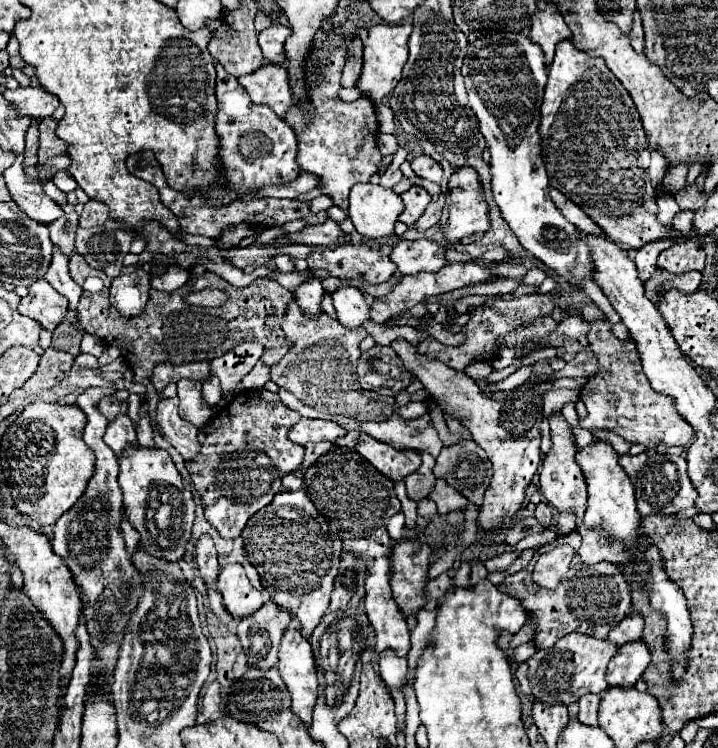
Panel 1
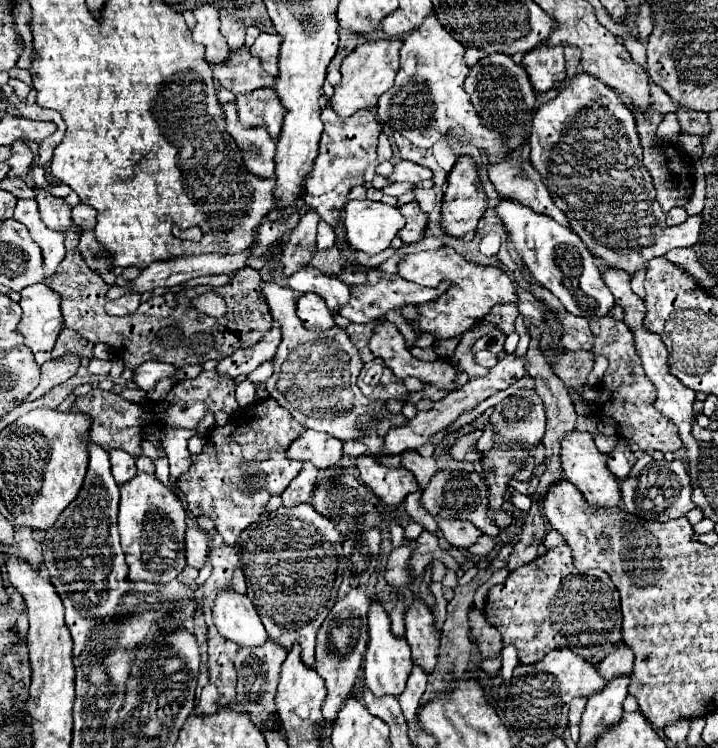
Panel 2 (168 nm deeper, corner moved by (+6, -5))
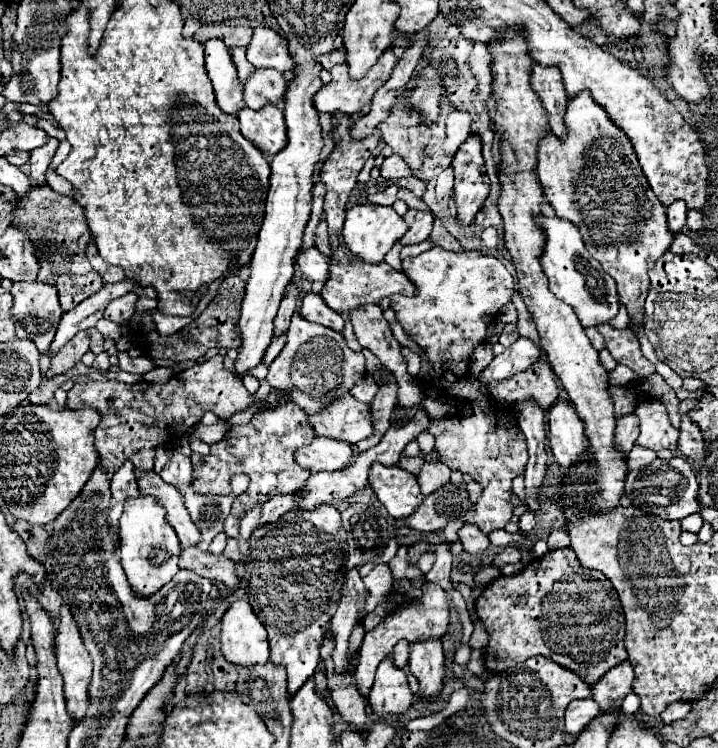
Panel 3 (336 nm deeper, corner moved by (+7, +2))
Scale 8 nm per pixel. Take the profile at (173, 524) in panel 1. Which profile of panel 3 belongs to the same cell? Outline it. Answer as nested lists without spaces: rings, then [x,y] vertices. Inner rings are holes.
[[[130,497],[130,501],[124,503],[124,513],[120,517],[120,561],[136,593],[148,597],[166,585],[180,569],[180,551],[182,547],[176,531],[168,525],[164,507],[154,497]]]

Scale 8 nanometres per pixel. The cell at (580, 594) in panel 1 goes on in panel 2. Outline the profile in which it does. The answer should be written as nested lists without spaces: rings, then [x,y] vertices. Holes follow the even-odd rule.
[[[567,544],[513,570],[503,584],[489,590],[485,618],[501,632],[503,646],[513,644],[521,664],[537,664],[555,648],[571,648],[591,664],[599,664],[615,646],[623,644],[619,592],[609,574],[591,570],[579,574],[571,562]]]

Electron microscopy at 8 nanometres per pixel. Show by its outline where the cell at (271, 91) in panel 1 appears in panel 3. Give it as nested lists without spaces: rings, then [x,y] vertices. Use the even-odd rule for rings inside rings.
[[[264,105],[264,109],[240,109],[238,113],[242,135],[252,141],[260,151],[274,155],[286,145],[284,113],[276,105]]]

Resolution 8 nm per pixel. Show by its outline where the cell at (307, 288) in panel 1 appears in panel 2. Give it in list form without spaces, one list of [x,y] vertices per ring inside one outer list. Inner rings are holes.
[[[309,292],[297,300],[297,316],[307,330],[329,330],[335,326],[333,314],[325,306],[325,300]]]

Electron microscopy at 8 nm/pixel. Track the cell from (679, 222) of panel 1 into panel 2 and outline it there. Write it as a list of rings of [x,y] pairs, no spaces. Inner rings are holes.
[[[671,208],[671,210],[667,212],[667,222],[669,222],[671,226],[677,226],[677,224],[683,224],[683,222],[685,222],[687,218],[689,218],[689,216],[687,216],[685,208]]]

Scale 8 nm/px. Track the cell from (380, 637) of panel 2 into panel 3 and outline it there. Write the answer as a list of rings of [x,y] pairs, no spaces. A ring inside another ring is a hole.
[[[386,657],[376,669],[376,681],[368,695],[374,713],[388,721],[392,715],[402,715],[410,709],[412,691],[408,687],[408,667],[398,667],[392,657]]]

